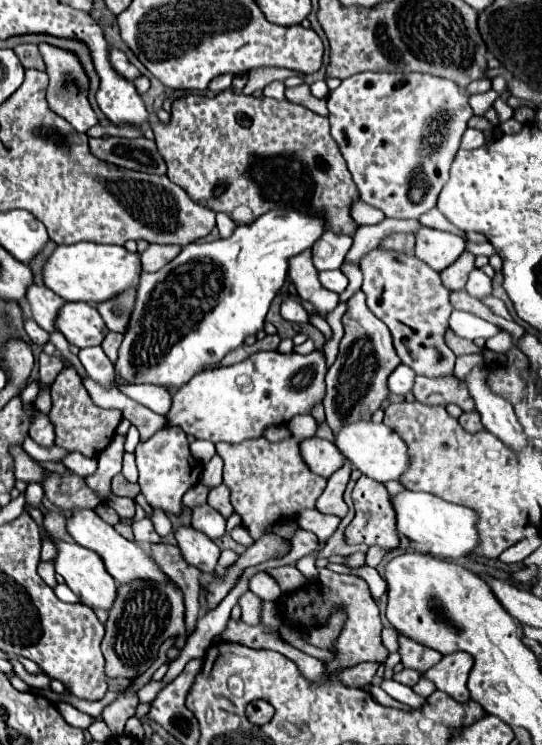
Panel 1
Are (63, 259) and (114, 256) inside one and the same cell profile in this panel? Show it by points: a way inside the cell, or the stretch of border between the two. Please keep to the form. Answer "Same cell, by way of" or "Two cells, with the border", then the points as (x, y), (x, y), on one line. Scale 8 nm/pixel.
Same cell, by way of (81, 266)

